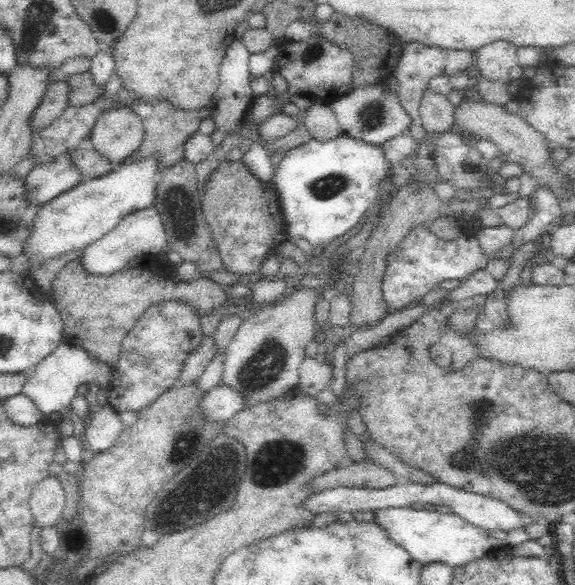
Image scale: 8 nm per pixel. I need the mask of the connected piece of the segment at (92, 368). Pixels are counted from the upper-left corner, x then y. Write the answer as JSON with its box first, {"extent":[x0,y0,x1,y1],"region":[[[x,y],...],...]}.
{"extent":[19,340,114,416],"region":[[[64,340],[54,349],[54,353],[50,353],[44,361],[26,374],[19,393],[28,397],[40,412],[48,416],[55,411],[60,412],[62,409],[70,407],[74,397],[90,385],[98,389],[107,389],[113,368],[114,366],[110,365],[110,362],[106,362],[102,358],[96,361],[94,356],[83,348],[83,345],[74,346]]]}

